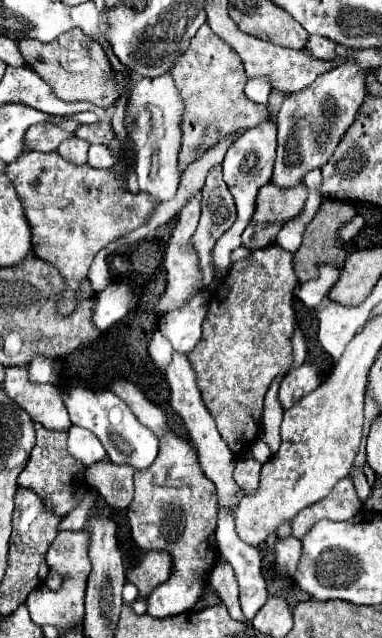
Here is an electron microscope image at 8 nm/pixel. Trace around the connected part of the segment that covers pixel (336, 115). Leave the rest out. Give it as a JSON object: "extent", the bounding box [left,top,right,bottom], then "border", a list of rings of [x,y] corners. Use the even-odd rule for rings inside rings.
{"extent":[270,61,366,189],"border":[[[348,61],[320,75],[308,89],[286,97],[276,117],[278,157],[270,181],[276,187],[290,189],[300,185],[308,171],[322,169],[336,151],[346,129],[352,125],[364,97],[366,97],[366,73],[354,61]]]}

